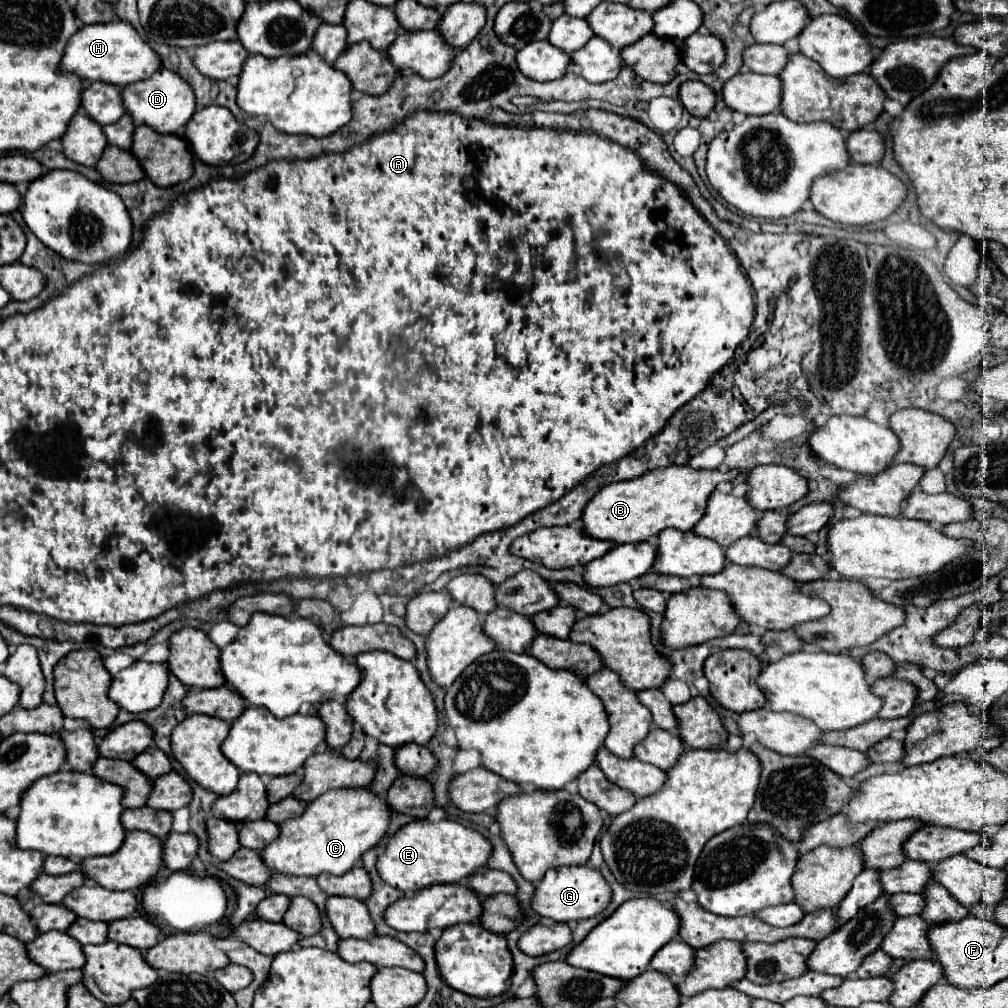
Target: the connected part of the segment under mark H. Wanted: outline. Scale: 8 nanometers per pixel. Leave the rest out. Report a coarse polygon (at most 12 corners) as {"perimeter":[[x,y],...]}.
{"perimeter":[[127,21],[85,25],[61,69],[125,87],[161,69]]}

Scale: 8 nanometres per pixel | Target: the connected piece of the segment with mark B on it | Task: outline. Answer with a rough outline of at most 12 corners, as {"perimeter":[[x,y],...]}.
{"perimeter":[[671,465],[609,483],[587,537],[615,545],[689,531],[737,471]]}

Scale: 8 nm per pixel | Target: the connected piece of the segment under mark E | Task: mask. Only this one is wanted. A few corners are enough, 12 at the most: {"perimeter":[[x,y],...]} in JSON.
{"perimeter":[[411,821],[377,857],[379,877],[415,893],[459,883],[491,843],[455,821]]}

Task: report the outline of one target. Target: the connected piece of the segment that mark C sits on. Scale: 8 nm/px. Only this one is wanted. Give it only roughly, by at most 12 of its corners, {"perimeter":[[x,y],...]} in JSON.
{"perimeter":[[333,789],[279,823],[259,855],[273,873],[347,873],[391,811]]}

